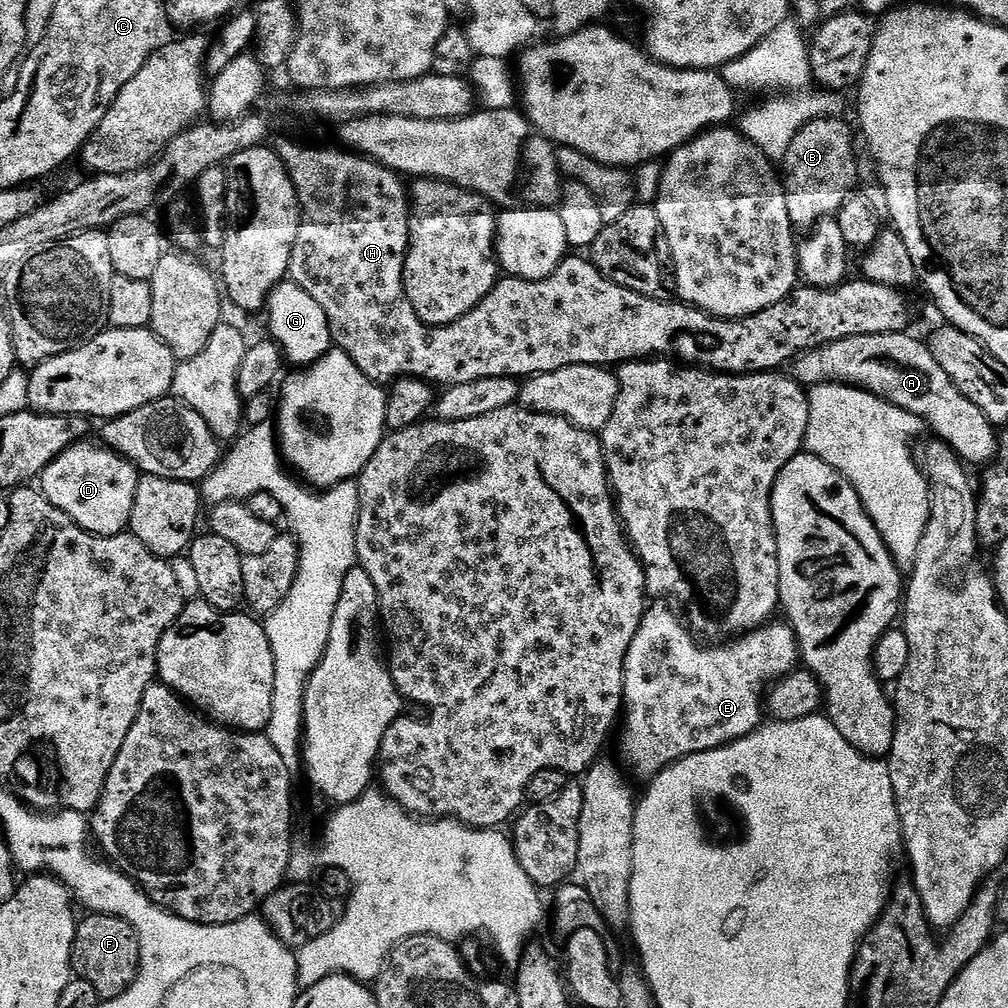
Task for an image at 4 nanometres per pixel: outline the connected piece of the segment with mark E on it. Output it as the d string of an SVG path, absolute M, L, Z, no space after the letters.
M667 603L653 604L645 611L624 663L624 760L645 778L657 776L667 765L686 756L722 748L755 732L766 716L769 687L793 671L800 660L800 644L787 622L769 622L753 632L709 646L693 635L689 625L664 605Z

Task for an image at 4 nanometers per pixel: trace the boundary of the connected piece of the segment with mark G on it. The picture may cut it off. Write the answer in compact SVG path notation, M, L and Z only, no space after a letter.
M290 278L285 279L268 295L267 316L267 335L276 342L289 365L307 366L332 351L334 345L326 310L322 310L322 306L318 306L318 302L314 302L314 298L310 298L310 294L306 294L306 290L302 290L302 286Z

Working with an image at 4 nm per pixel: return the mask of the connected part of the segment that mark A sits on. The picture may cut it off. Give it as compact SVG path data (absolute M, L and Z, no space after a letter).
M907 331L902 332L883 332L882 334L866 334L865 336L855 336L854 338L842 338L838 342L830 342L821 348L815 348L809 352L803 352L797 356L790 365L790 375L792 379L797 380L804 385L805 389L813 388L819 384L852 384L856 388L864 388L867 392L872 392L876 396L882 397L883 400L889 400L894 406L898 406L902 410L906 410L910 414L920 417L925 421L929 429L933 428L937 432L939 439L948 447L955 450L956 455L964 461L965 465L980 464L979 466L987 466L996 459L1000 450L1000 437L998 435L997 425L990 422L990 418L986 418L986 414L982 414L982 410L978 410L978 406L974 406L974 402L970 402L970 398L966 398L966 394L962 394L962 390L958 390L958 386L954 386L954 382L950 382L950 374L946 374L946 370L942 370L942 366L938 366L938 362L934 362L934 354L928 348L927 343L923 339L915 340L914 337L908 336Z

